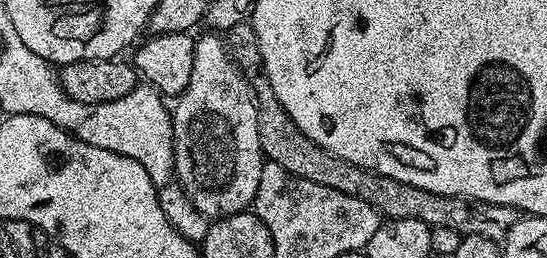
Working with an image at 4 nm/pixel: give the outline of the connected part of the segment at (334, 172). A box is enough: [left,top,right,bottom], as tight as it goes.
[224,22,520,242]

